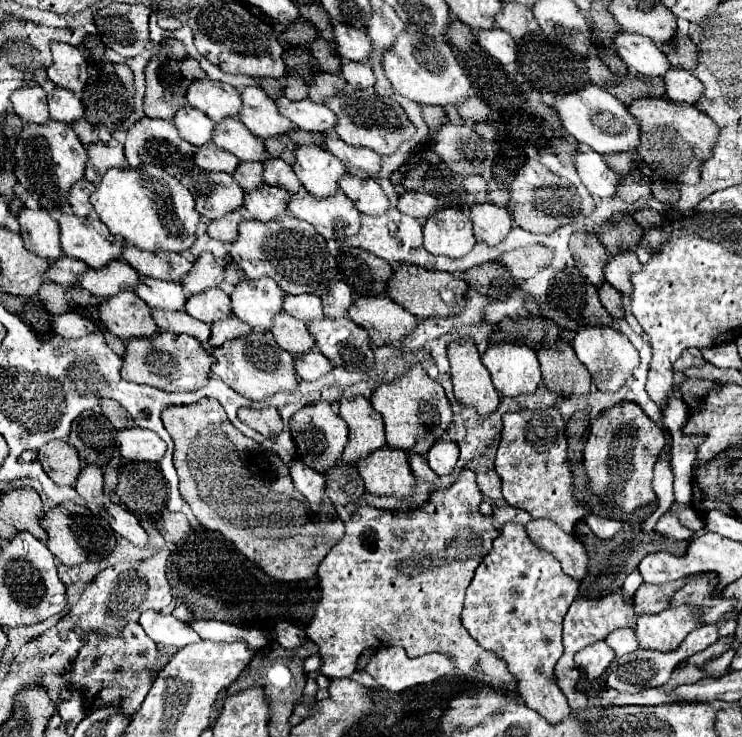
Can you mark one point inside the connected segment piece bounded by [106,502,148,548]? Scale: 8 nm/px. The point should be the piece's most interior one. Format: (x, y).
(125, 524)

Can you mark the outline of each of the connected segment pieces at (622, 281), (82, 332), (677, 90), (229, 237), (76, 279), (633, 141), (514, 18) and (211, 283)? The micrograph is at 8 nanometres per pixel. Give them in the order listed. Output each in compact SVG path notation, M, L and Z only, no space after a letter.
M622 252L622 254L616 254L608 260L604 274L606 274L608 284L612 284L622 296L630 298L632 296L630 274L634 274L638 270L642 270L638 256L634 252Z
M78 312L54 316L52 318L52 328L62 338L84 338L84 336L96 332L96 324L90 318L80 316Z
M672 68L666 74L664 82L666 82L666 94L672 102L682 102L682 104L696 106L700 96L704 94L704 86L688 70Z
M240 212L226 214L224 218L214 220L214 222L208 226L208 236L210 236L210 238L216 238L216 240L220 240L220 242L232 244L232 242L236 242L236 234L238 234L240 222L244 222L244 214L240 214Z
M62 256L58 262L52 262L48 268L48 274L44 274L44 278L48 276L50 282L56 282L64 288L74 288L80 284L80 276L86 272L88 266L84 266L84 262L78 262L74 258Z
M586 86L572 94L556 96L552 106L560 114L562 126L582 144L588 144L594 152L612 156L622 152L634 152L636 146L640 146L640 128L636 118L630 114L630 110L616 100L608 90L600 86Z
M506 4L502 14L496 16L496 26L506 30L514 40L524 40L530 34L540 32L540 26L530 8L520 4Z
M204 252L198 256L192 272L184 278L182 286L190 294L200 294L200 290L216 288L224 282L224 266L212 254Z

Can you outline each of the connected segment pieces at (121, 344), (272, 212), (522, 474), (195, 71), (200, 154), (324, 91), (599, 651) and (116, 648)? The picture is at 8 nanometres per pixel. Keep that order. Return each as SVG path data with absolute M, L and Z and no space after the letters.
M104 332L104 338L106 338L106 342L108 342L108 346L118 354L118 356L124 356L124 350L126 350L126 342L122 340L122 338L118 338L118 336L114 336L114 334L110 334L110 332Z
M262 186L244 196L244 208L254 220L270 222L288 212L288 198L286 190L274 186Z
M552 408L552 410L522 410L518 414L504 414L502 422L504 422L504 430L502 430L500 446L496 452L494 470L502 478L504 498L508 498L510 506L518 506L518 508L526 510L532 518L554 520L562 530L570 532L580 518L590 514L590 510L584 510L572 498L572 474L566 464L566 434L564 434L566 422L562 420L562 416L558 414L556 408Z
M190 56L182 62L182 74L184 74L184 78L186 78L188 82L206 78L206 72L200 68L200 62L194 60L194 58L190 58Z
M206 144L196 148L196 164L208 172L226 172L234 174L240 162L226 150L220 150L214 144Z
M318 74L314 84L312 84L312 92L310 92L310 100L318 102L318 104L328 104L328 98L330 96L336 96L340 94L342 90L346 88L344 84L344 78L340 78L338 74Z
M596 642L575 654L574 661L584 670L588 681L594 682L606 672L612 658L614 658L612 648L606 642Z
M128 622L120 638L90 636L88 646L80 650L72 670L66 672L66 680L70 682L70 688L80 688L84 692L84 702L88 710L114 704L120 706L126 714L134 714L152 686L150 672L164 668L168 662L168 658L164 656L176 652L178 648L162 648L158 652L156 644L146 636L142 626L136 622Z

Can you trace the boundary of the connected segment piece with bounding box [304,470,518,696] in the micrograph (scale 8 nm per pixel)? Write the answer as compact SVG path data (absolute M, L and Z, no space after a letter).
M462 470L454 486L436 488L430 502L414 512L392 514L372 506L358 506L354 516L346 522L344 538L328 552L318 568L322 600L306 628L306 634L318 646L320 656L314 654L306 658L306 672L318 672L320 668L328 678L350 676L356 670L356 660L362 648L400 646L410 658L428 652L450 652L456 658L460 674L484 682L496 692L518 696L518 684L516 678L512 678L508 664L490 650L480 648L460 622L464 592L472 582L478 562L484 560L488 550L492 550L492 542L498 534L492 524L492 516L484 516L480 512L480 504L482 492L478 490L476 474L472 470Z

